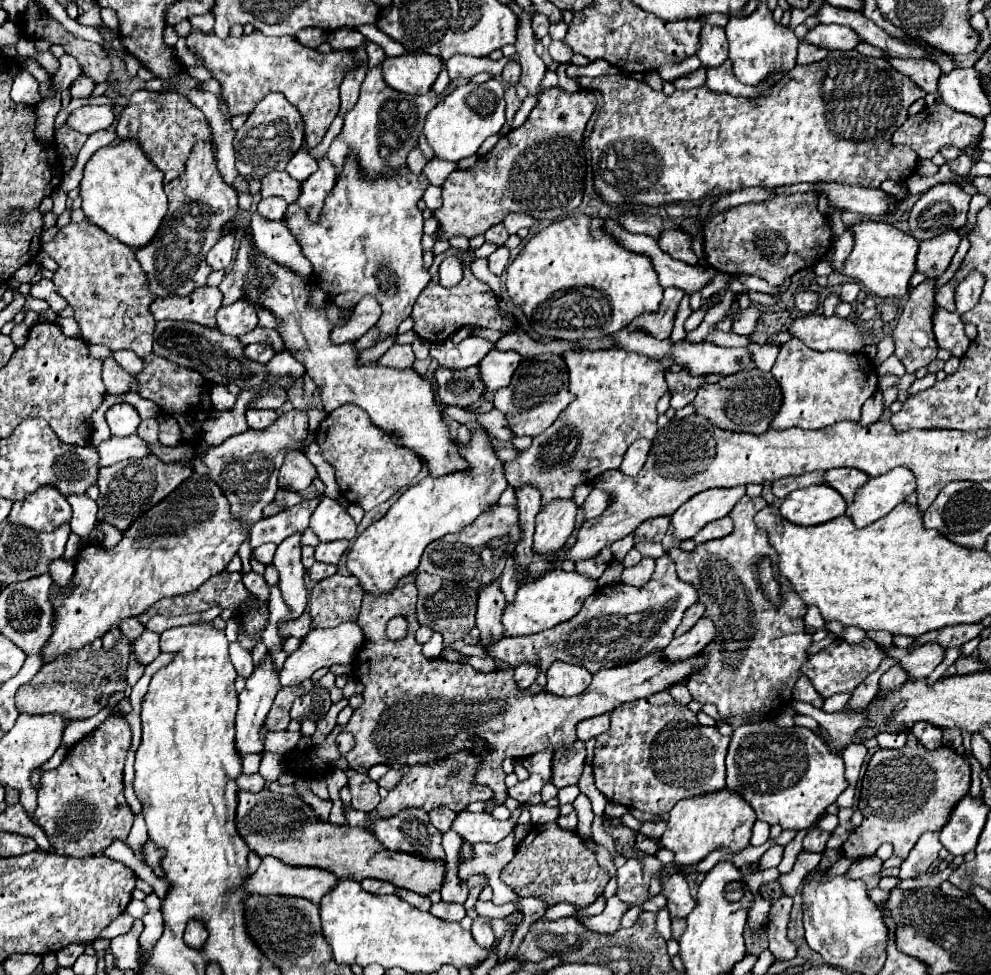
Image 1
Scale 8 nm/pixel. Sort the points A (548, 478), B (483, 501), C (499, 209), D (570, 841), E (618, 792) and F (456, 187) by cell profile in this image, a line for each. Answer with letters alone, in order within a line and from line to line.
A
B
C F
D
E

